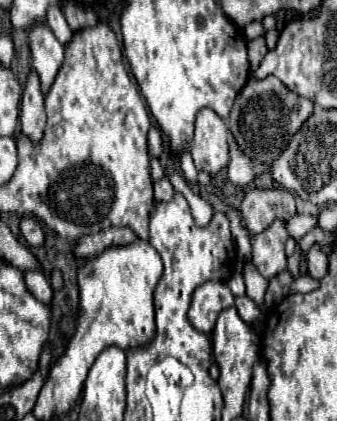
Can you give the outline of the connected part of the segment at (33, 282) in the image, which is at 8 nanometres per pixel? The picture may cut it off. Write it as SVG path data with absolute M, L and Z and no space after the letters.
M25 272L25 280L27 280L27 286L37 300L41 300L43 304L49 304L53 300L51 284L43 276L43 272Z

